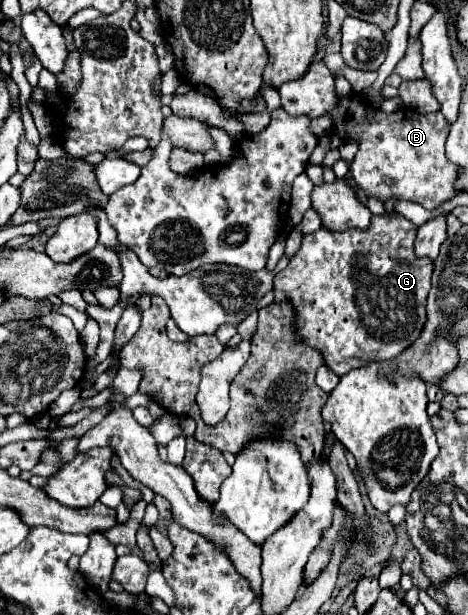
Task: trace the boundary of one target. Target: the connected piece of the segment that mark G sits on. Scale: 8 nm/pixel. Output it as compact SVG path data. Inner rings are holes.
M402 215L372 217L366 231L348 229L330 233L318 229L302 237L300 251L290 259L288 267L274 277L274 289L284 291L296 309L298 337L324 357L324 363L336 373L346 375L350 369L374 361L394 359L410 347L426 321L426 297L430 291L430 277L434 271L432 261L414 255L416 225Z

